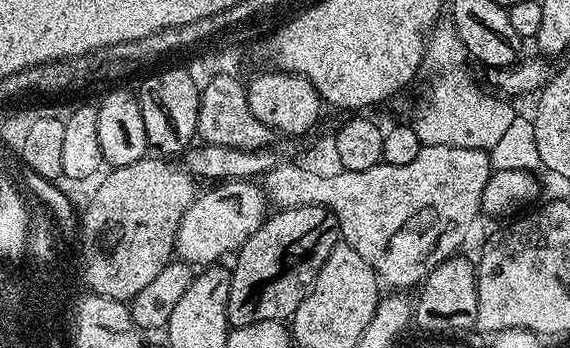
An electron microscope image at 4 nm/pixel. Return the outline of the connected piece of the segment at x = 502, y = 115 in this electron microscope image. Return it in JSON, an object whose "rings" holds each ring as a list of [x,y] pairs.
{"rings":[[[438,23],[429,33],[425,42],[425,56],[421,68],[429,89],[421,100],[417,117],[411,120],[419,134],[422,145],[463,146],[467,150],[488,150],[499,142],[499,137],[511,127],[515,115],[508,99],[500,95],[492,96],[473,77],[471,69],[465,65],[467,53],[452,23]]]}

